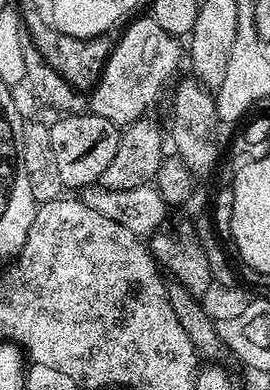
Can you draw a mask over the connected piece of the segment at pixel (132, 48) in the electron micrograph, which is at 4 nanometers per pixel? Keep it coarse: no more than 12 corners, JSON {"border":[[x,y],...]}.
{"border":[[150,16],[120,33],[90,113],[126,128],[179,66]]}

